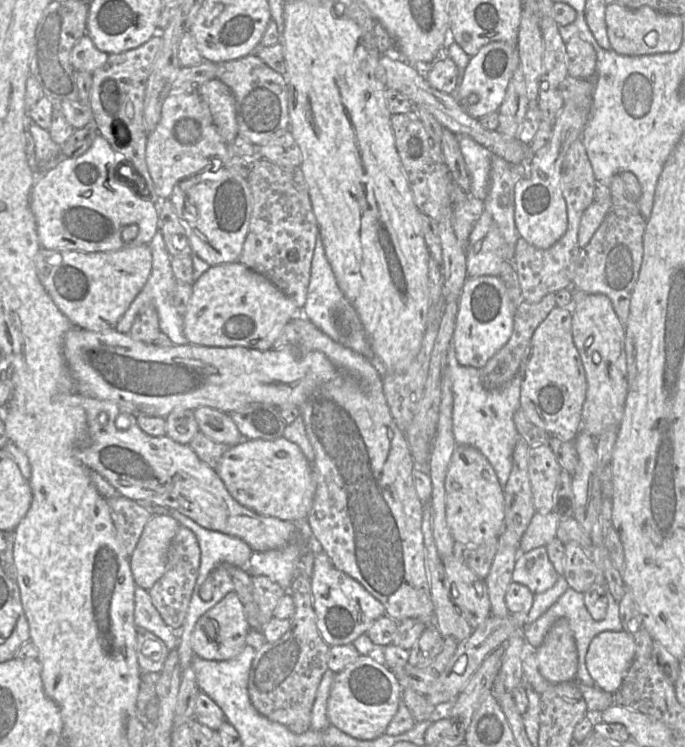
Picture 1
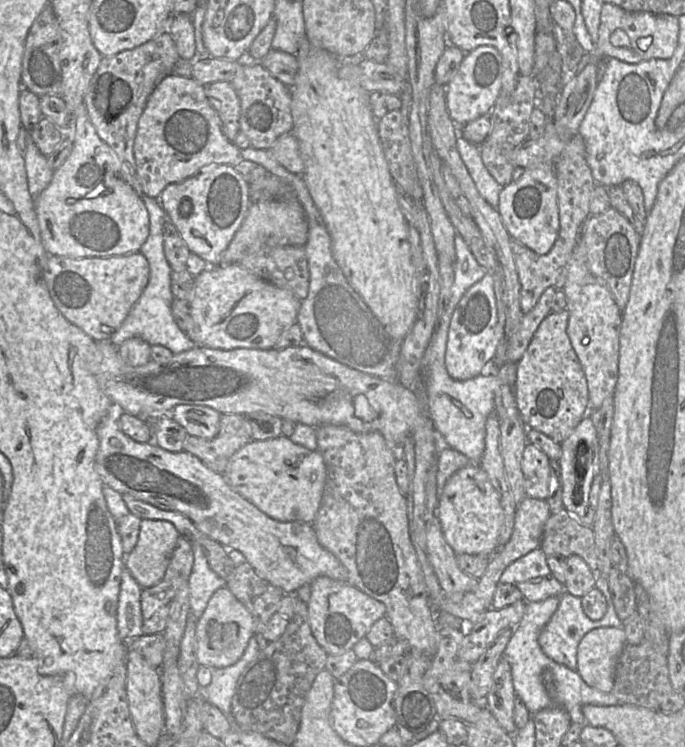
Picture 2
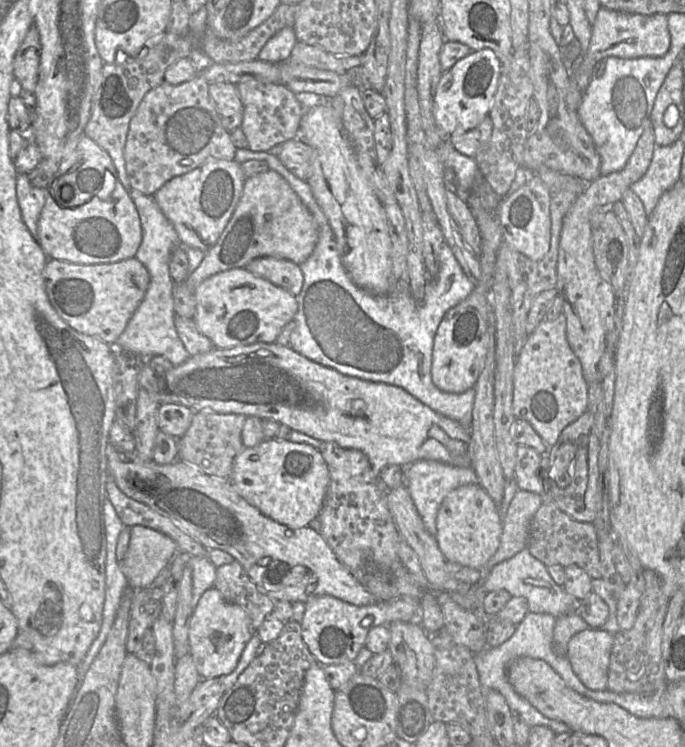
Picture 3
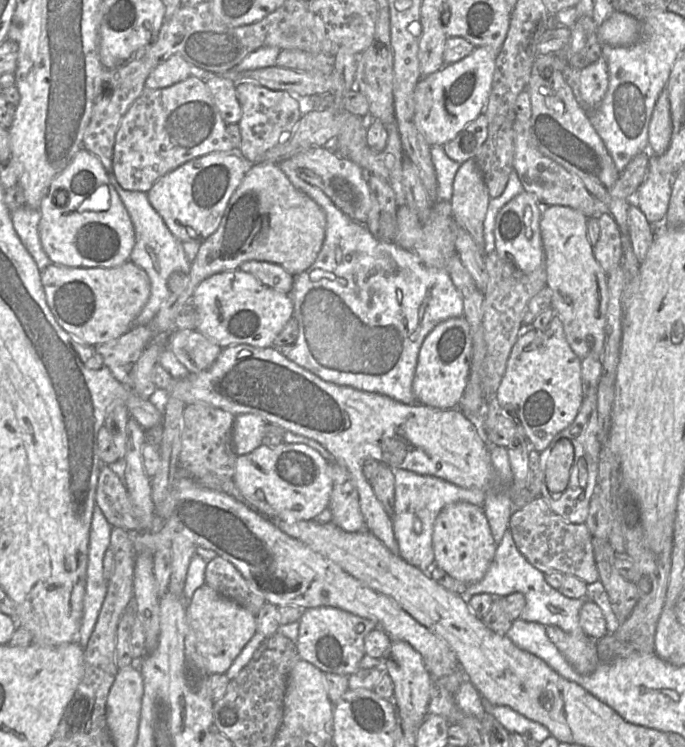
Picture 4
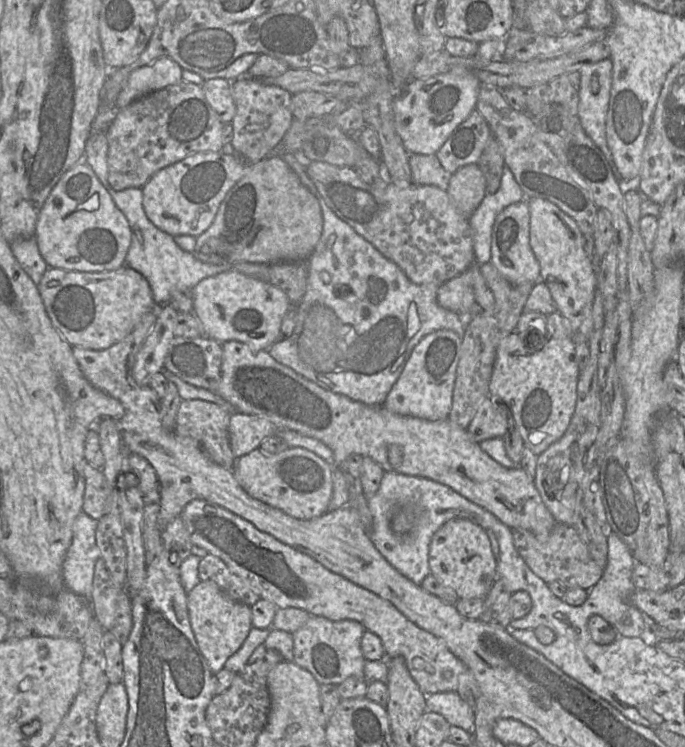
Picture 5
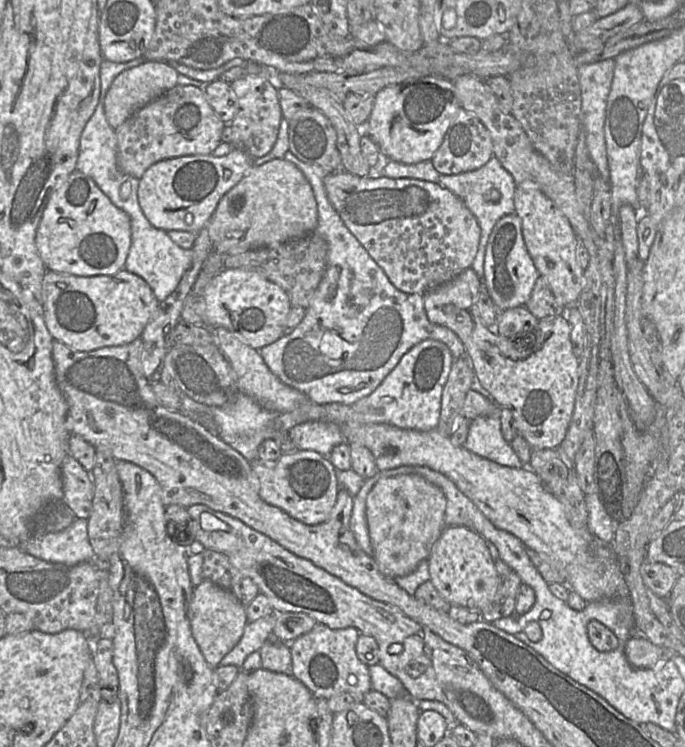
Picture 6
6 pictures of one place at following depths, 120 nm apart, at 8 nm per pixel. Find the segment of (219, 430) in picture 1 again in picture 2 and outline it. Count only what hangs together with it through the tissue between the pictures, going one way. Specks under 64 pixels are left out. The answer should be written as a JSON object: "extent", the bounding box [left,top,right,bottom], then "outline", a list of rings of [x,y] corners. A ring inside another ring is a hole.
{"extent":[169,404,222,439],"outline":[[[180,404],[169,414],[189,435],[212,439],[219,432],[222,414],[209,406]]]}

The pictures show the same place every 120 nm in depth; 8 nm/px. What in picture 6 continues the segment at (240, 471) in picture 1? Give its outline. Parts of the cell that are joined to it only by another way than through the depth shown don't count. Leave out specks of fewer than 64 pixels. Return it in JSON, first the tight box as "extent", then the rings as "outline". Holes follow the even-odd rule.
{"extent":[250,450,339,525],"outline":[[[298,450],[282,454],[275,463],[265,464],[259,459],[250,463],[257,481],[257,492],[265,502],[307,525],[317,525],[329,518],[337,500],[339,485],[336,469],[328,457],[314,451]]]}

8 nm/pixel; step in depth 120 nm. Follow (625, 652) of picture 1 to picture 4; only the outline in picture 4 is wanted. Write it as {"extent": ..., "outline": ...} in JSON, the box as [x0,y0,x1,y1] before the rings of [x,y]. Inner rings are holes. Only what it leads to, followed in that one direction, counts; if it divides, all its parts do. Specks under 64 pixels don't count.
{"extent":[546,626,601,674],"outline":[[[546,626],[546,634],[578,673],[591,674],[601,663],[597,652],[597,640],[586,634],[572,635],[557,626]]]}

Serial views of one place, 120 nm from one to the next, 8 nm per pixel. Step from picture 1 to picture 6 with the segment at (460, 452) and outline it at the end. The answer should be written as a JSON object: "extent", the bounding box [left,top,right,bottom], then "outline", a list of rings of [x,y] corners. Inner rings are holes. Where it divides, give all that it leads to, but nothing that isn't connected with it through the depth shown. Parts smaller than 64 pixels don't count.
{"extent":[428,526,497,611],"outline":[[[465,526],[444,528],[432,547],[428,558],[430,581],[452,606],[482,611],[493,599],[497,590],[497,572],[487,541],[476,531]]]}

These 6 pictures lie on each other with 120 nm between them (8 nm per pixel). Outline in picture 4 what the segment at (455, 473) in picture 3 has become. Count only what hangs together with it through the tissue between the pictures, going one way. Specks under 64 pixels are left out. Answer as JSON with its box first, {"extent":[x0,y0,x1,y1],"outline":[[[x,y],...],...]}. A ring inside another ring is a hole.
{"extent":[391,469,486,572],"outline":[[[394,469],[394,477],[395,502],[391,519],[399,556],[410,565],[428,572],[434,565],[432,538],[439,512],[455,502],[468,502],[483,507],[486,490],[463,488],[434,476],[419,475],[404,469]]]}

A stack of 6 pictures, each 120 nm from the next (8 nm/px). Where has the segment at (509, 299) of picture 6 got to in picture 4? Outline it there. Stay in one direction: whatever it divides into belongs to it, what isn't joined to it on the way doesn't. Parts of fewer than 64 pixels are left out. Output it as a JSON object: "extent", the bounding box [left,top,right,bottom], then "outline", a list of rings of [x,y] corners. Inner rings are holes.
{"extent":[495,191,547,273],"outline":[[[523,191],[505,204],[496,216],[495,251],[502,259],[526,273],[535,271],[543,263],[540,219],[545,206],[547,205],[542,205],[534,194]]]}

